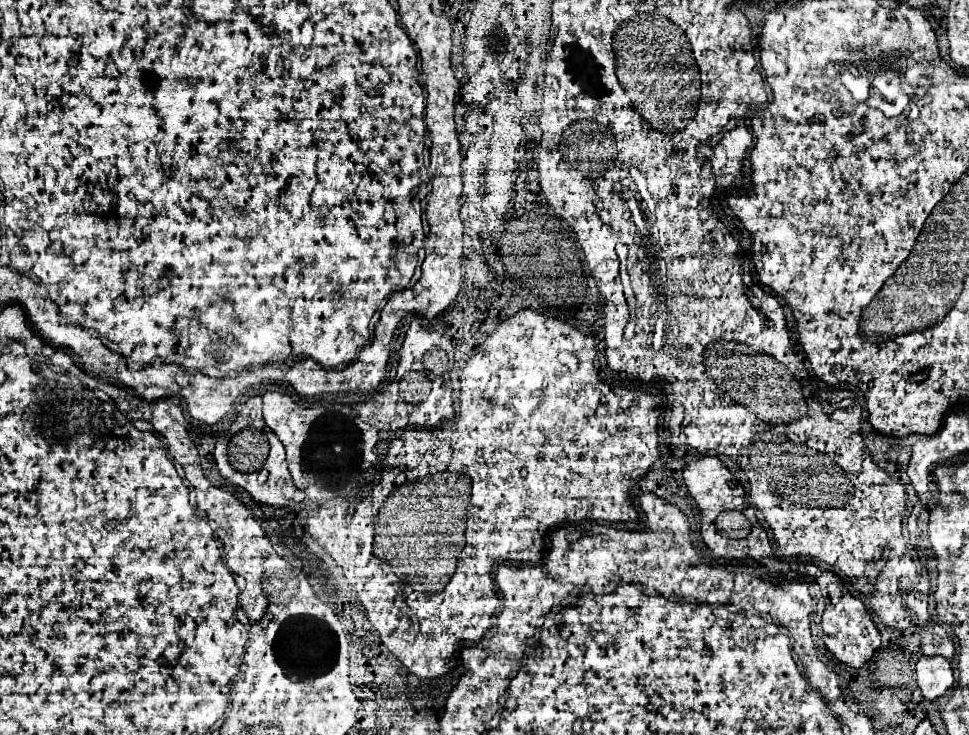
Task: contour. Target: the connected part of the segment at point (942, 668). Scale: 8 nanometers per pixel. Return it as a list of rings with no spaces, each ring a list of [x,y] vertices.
[[[922,656],[916,664],[918,672],[918,688],[926,700],[936,700],[944,696],[952,684],[952,666],[944,658],[926,658]]]

